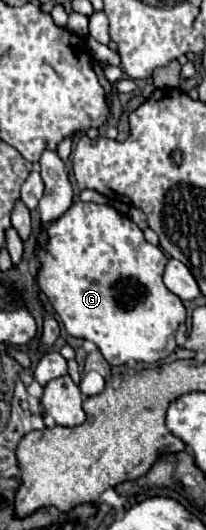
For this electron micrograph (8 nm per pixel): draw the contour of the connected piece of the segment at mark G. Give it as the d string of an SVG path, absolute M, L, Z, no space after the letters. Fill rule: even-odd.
M74 202L60 218L42 228L48 238L36 246L36 258L40 262L36 282L62 318L70 336L92 340L112 366L126 364L128 360L158 362L174 352L174 336L180 322L186 320L186 308L162 282L168 258L158 246L144 240L142 230L128 216L118 214L116 208L108 204ZM128 290L134 290L130 298L126 296Z

